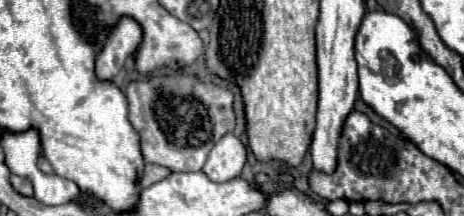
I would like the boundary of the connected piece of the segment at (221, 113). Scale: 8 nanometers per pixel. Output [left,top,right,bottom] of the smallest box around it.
[126,73,234,173]

